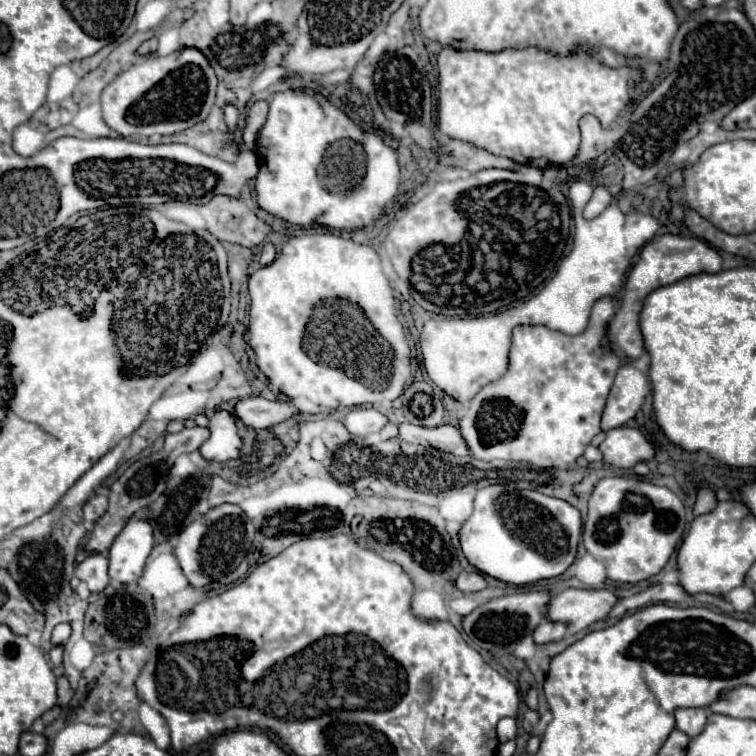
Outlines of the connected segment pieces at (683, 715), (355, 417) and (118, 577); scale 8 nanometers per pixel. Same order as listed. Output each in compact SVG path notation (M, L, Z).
M677 709L675 711L677 729L687 733L689 737L697 737L707 723L707 711L705 709Z
M351 409L343 417L343 423L345 423L345 427L347 427L349 433L363 437L363 435L381 431L383 425L387 425L387 417L381 415L375 409Z
M131 517L123 531L115 537L109 553L111 581L129 585L135 583L153 549L153 529L147 521Z

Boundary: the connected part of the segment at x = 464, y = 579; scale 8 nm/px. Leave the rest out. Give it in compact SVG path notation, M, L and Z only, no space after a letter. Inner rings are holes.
M461 573L459 579L457 579L457 587L463 591L463 593L473 593L473 591L481 591L487 587L487 581L481 573Z

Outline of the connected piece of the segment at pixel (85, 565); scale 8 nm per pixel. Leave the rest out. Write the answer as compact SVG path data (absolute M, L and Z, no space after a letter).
M91 553L75 569L75 575L87 583L91 593L99 593L109 585L107 577L107 557L101 553Z

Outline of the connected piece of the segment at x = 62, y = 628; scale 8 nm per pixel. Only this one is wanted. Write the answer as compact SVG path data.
M61 623L53 629L53 635L51 635L51 645L57 647L57 645L63 645L71 635L71 627L67 623Z

